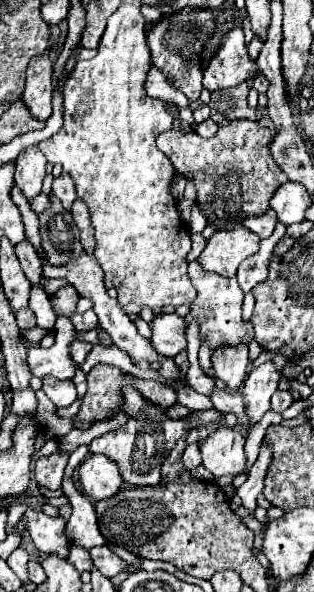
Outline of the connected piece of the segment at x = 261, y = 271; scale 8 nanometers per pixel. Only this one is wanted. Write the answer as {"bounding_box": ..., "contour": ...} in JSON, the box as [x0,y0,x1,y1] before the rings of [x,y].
{"bounding_box":[237,224,287,292],"contour":[[[277,224],[273,236],[261,240],[259,252],[245,258],[245,262],[241,262],[241,266],[237,270],[237,280],[239,280],[239,286],[241,286],[243,292],[249,292],[255,284],[259,284],[259,282],[263,282],[267,278],[269,258],[273,254],[273,248],[275,248],[277,240],[281,240],[285,236],[285,230],[287,230],[285,224]]]}

